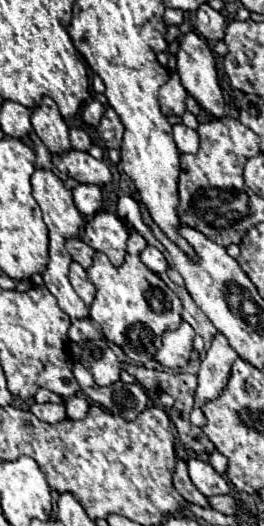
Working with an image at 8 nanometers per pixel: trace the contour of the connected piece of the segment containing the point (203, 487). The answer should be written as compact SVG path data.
M192 458L188 460L188 468L190 468L190 478L194 482L194 486L204 494L204 496L214 496L214 494L228 494L230 486L224 480L224 476L220 476L210 464L206 464L204 460Z

